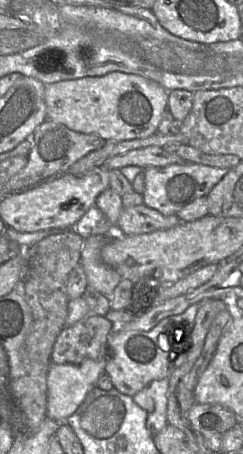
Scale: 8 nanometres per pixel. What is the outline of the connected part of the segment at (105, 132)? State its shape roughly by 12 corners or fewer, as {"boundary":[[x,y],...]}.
{"boundary":[[111,72],[45,85],[47,119],[106,141],[157,132],[168,91]]}

